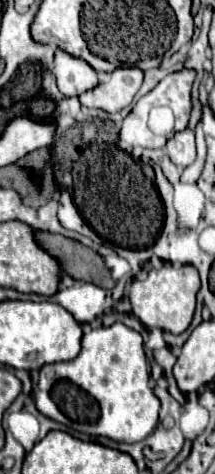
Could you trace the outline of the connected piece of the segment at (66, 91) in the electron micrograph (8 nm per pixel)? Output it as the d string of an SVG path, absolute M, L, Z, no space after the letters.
M55 49L53 63L55 63L53 75L57 77L57 85L65 97L77 97L99 83L97 71L87 61L69 55L63 49Z

